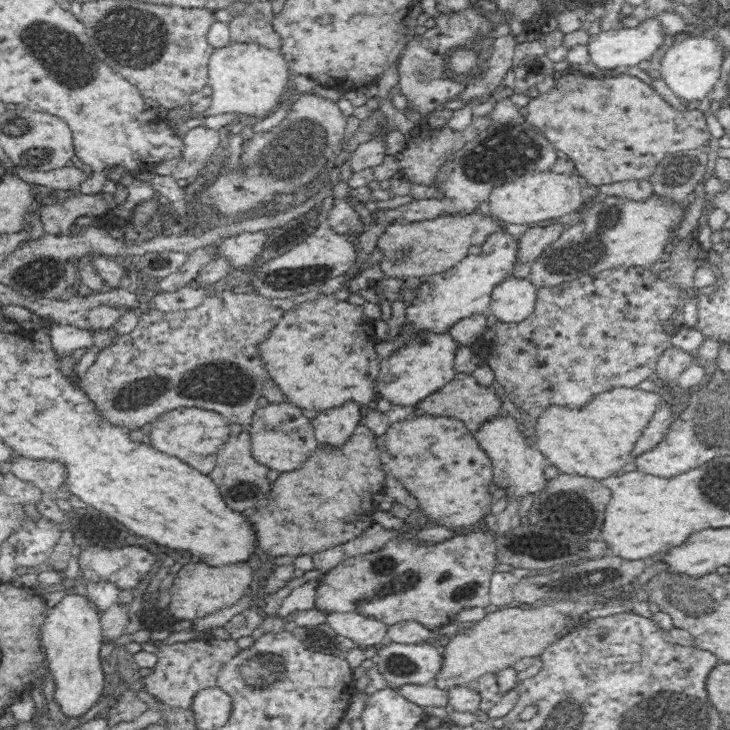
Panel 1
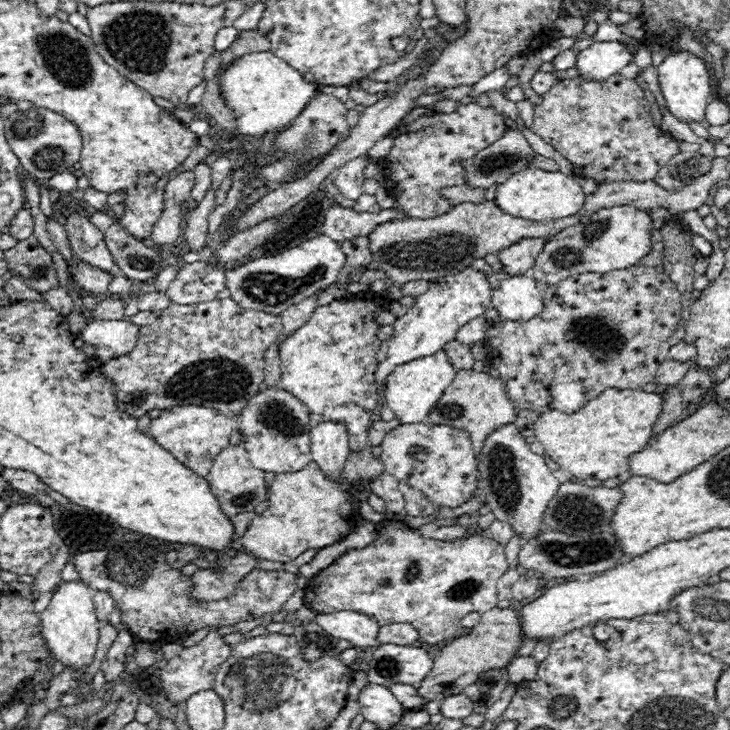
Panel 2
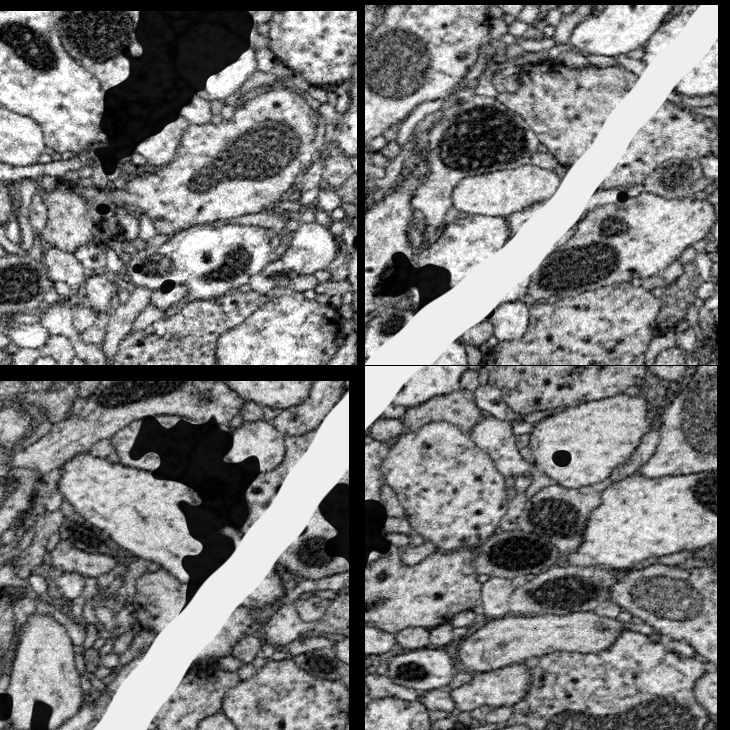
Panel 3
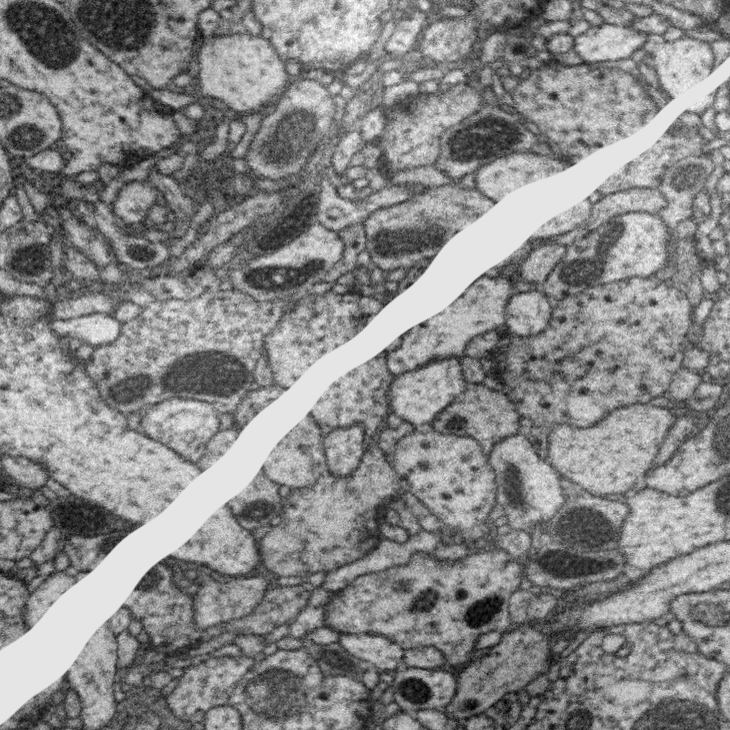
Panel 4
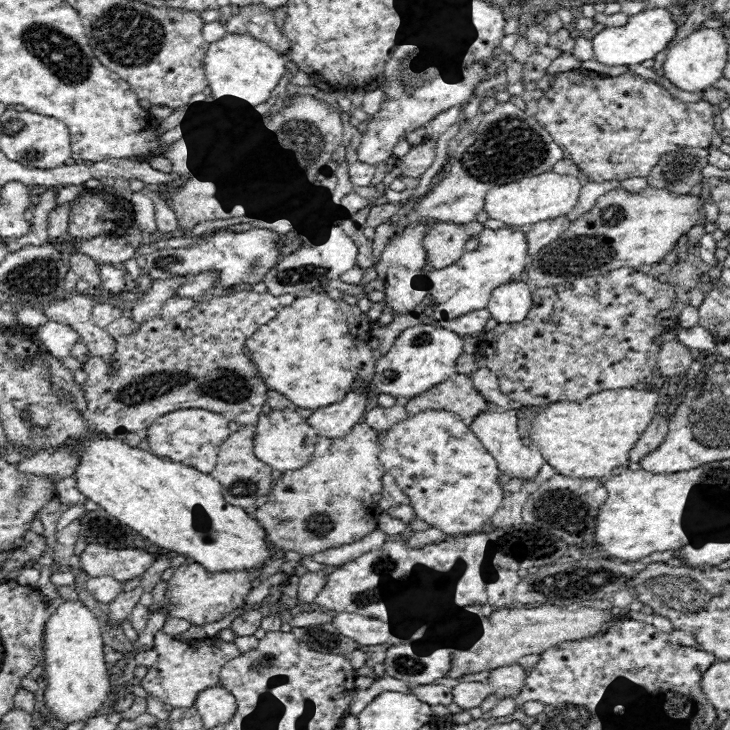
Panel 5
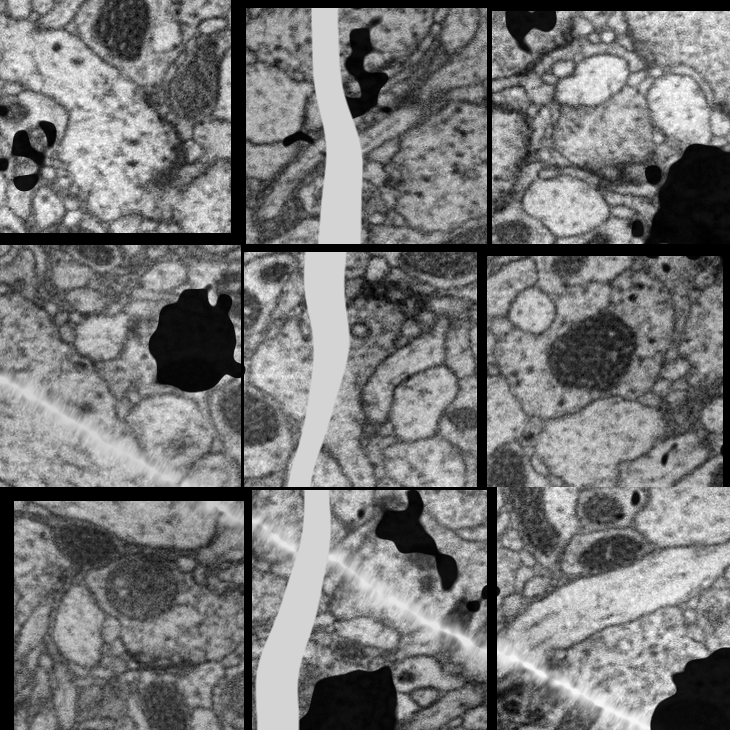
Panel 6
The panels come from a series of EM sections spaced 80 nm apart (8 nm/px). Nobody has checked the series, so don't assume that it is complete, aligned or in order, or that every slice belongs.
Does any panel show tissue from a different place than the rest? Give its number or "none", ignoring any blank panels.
none

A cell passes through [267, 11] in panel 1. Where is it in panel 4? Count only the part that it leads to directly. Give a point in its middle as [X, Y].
[238, 21]

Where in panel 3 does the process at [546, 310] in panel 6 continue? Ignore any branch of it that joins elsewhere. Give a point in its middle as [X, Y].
[510, 321]

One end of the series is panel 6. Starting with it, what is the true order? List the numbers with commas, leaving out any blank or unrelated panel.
6, 2, 4, 1, 5, 3

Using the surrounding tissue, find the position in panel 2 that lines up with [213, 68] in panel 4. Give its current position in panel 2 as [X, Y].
[226, 84]

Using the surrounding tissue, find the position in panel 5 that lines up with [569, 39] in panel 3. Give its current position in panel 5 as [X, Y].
[595, 46]

